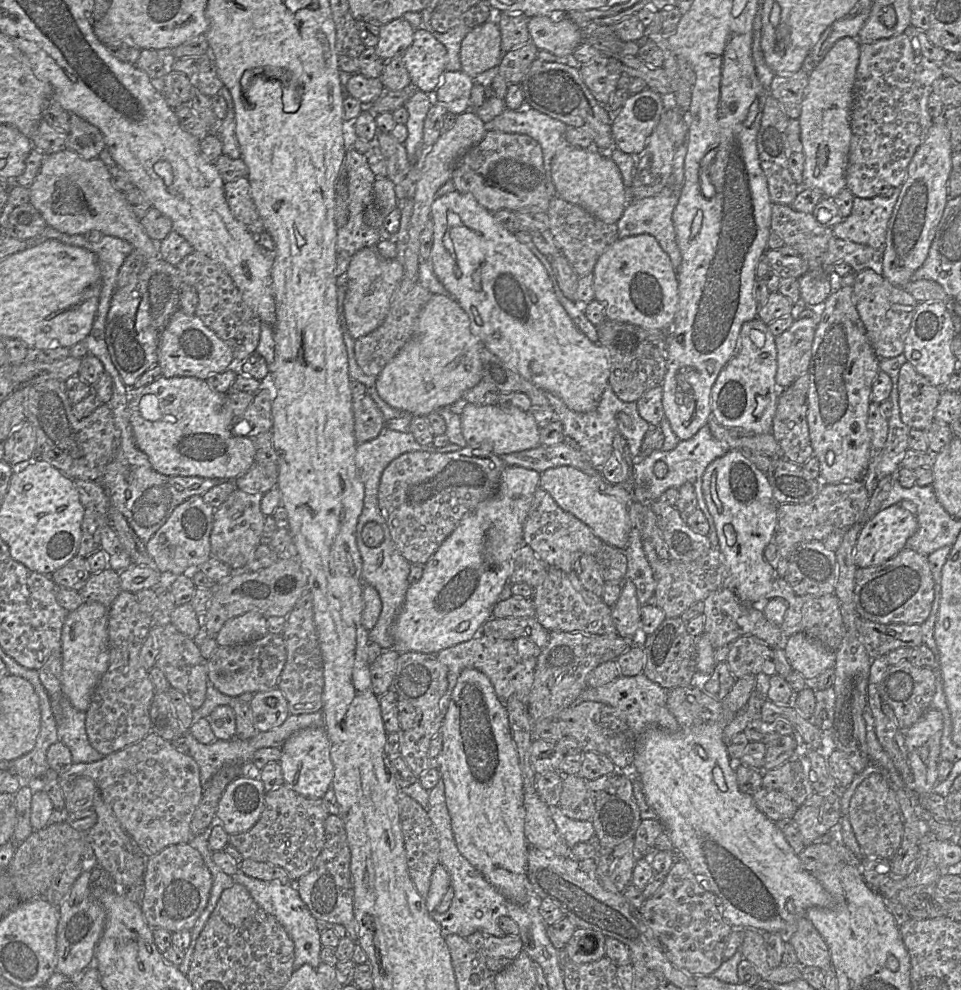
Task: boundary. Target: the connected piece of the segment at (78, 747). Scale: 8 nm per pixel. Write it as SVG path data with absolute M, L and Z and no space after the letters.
M66 697L62 698L62 709L62 722L57 726L58 742L70 750L73 764L93 763L105 757L89 742L85 725L86 712L74 708Z

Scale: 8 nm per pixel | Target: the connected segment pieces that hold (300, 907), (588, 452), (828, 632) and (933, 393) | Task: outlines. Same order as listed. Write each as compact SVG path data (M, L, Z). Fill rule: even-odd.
M238 871L233 876L234 882L247 888L255 902L267 913L277 919L284 927L294 943L293 970L296 971L304 964L309 964L314 969L321 964L320 953L322 950L321 933L317 929L317 920L300 897L296 884L282 884L279 880L264 881L245 875Z
M609 383L601 395L598 406L593 411L586 413L570 410L559 397L552 393L545 392L545 396L556 415L556 419L562 422L564 436L576 442L580 451L587 456L594 468L601 470L613 454L613 439L616 434L620 434L626 439L630 454L633 458L640 454L641 444L651 426L640 417L637 403L623 402L620 400ZM619 413L625 413L631 418L631 428L627 428L623 425L618 417Z
M776 577L771 590L765 595L765 599L782 598L787 603L787 611L784 621L780 626L782 633L791 637L796 633L804 633L819 640L832 651L837 651L845 635L845 627L840 612L840 602L834 593L820 597L811 595L797 595L784 578Z
M908 362L899 371L901 419L910 428L925 430L933 421L943 387L935 387Z

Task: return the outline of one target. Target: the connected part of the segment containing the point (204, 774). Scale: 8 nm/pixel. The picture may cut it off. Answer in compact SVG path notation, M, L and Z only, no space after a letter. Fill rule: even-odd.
M323 711L310 714L289 715L282 725L266 732L259 732L254 737L247 740L233 738L228 741L216 740L210 744L202 744L199 743L189 732L184 732L182 735L184 735L189 748L188 755L195 760L199 767L200 784L202 791L204 791L212 777L225 765L244 765L245 763L250 763L253 754L257 750L267 747L281 748L290 736L306 728L324 728Z

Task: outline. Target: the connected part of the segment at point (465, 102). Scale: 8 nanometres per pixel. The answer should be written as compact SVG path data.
M445 71L442 82L435 91L435 102L442 104L448 112L459 115L470 109L471 90L475 81L466 73L461 71Z

